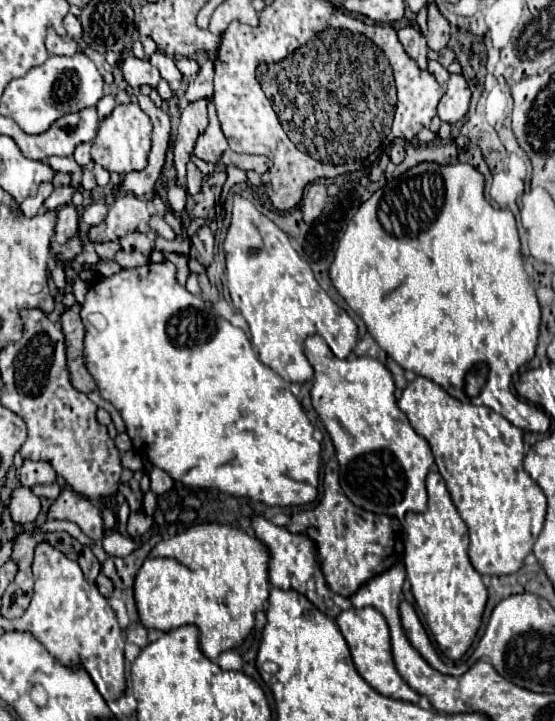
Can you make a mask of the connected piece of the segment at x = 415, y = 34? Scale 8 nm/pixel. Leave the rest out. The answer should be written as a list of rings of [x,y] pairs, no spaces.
[[[406,25],[406,27],[402,27],[398,31],[398,39],[404,45],[406,53],[418,63],[418,67],[426,69],[426,63],[428,63],[428,57],[426,57],[428,43],[426,43],[424,35],[418,29],[414,29],[412,25]]]

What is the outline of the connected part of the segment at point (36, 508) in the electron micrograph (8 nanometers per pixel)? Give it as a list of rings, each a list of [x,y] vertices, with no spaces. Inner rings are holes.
[[[18,487],[10,495],[10,517],[18,525],[32,523],[40,513],[40,499],[28,489]]]

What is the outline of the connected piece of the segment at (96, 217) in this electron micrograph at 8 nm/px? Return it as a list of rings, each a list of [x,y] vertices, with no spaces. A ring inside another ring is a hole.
[[[92,203],[92,205],[88,205],[86,211],[84,211],[84,215],[82,215],[82,219],[88,225],[102,223],[106,219],[106,205],[104,203]]]

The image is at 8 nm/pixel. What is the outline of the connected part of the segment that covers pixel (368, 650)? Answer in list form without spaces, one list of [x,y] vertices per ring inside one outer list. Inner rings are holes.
[[[350,607],[336,617],[336,625],[342,631],[342,635],[350,647],[350,653],[352,653],[352,659],[354,659],[358,673],[364,677],[364,681],[368,685],[372,685],[378,693],[382,693],[386,697],[418,703],[420,695],[408,687],[408,683],[398,675],[396,667],[394,667],[392,653],[390,653],[388,625],[386,625],[386,621],[378,609],[374,609],[374,607],[364,607],[364,609]]]

